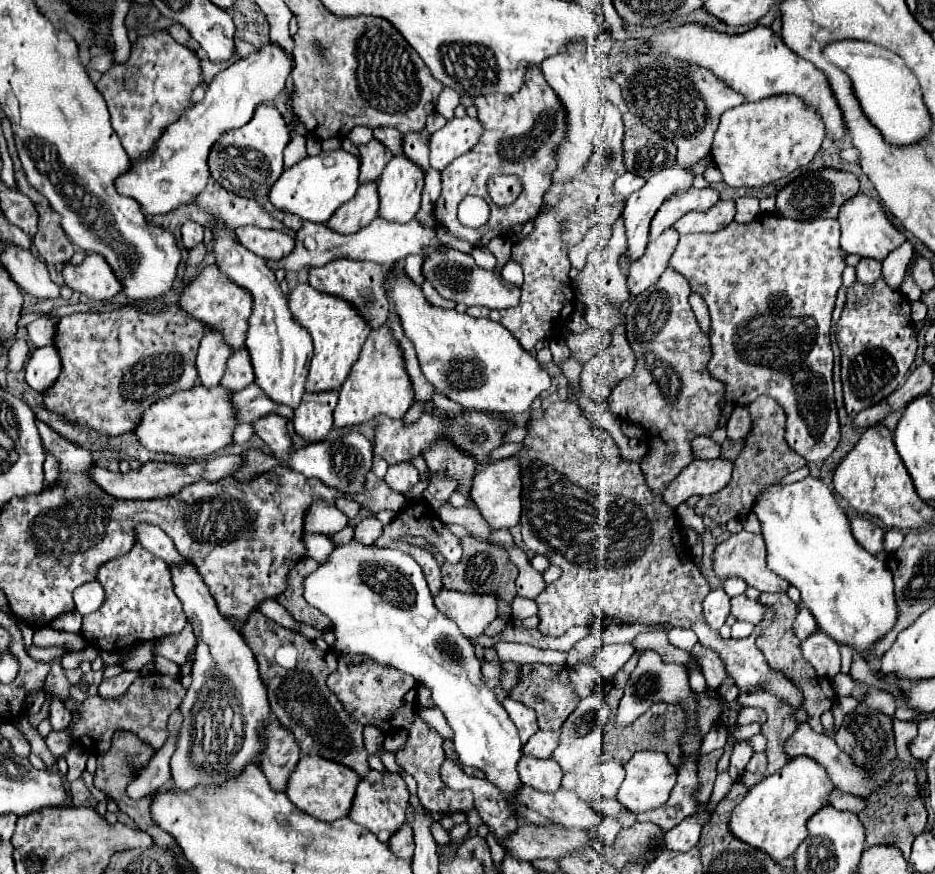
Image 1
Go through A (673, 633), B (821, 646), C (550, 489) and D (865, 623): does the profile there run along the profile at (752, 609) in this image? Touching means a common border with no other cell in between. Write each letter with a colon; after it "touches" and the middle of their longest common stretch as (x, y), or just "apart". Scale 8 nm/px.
A: apart
B: apart
C: touches (762, 615)
D: apart

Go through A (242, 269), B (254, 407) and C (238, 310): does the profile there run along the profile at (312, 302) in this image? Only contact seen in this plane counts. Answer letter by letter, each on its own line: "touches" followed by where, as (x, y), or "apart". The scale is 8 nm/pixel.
A: touches (306, 332)
B: apart
C: apart

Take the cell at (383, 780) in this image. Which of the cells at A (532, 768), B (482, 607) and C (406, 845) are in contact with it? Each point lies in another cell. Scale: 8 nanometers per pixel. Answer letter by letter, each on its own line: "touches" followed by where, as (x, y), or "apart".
A: apart
B: apart
C: touches (396, 831)

